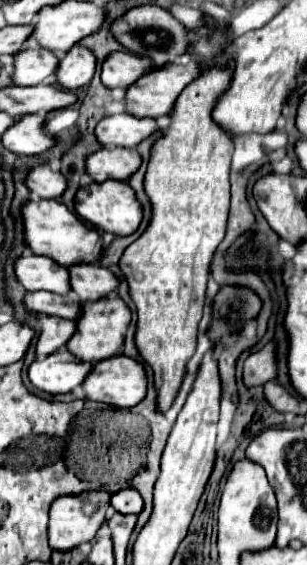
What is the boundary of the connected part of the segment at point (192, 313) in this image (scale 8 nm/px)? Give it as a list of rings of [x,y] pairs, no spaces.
[[[206,16],[206,36],[198,36],[190,46],[202,74],[190,82],[170,112],[170,126],[152,144],[144,178],[144,192],[152,206],[152,218],[142,236],[132,242],[122,258],[122,274],[130,286],[130,298],[138,310],[134,344],[154,372],[156,406],[166,414],[178,396],[188,372],[188,362],[198,346],[198,322],[206,300],[210,262],[226,236],[230,206],[230,158],[234,138],[212,118],[218,96],[232,82],[234,62],[220,66],[216,58],[234,42],[234,34],[214,16]]]

